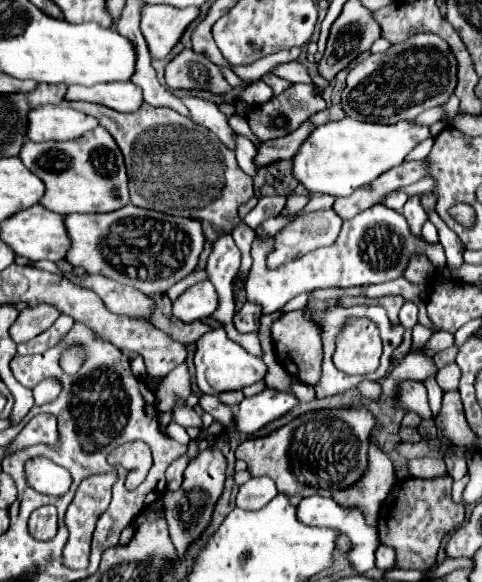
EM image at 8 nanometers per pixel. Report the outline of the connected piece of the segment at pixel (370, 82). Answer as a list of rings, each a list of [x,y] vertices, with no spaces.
[[[428,32],[410,36],[408,40],[390,46],[384,54],[370,54],[366,60],[358,62],[346,78],[346,86],[342,90],[342,110],[346,116],[362,122],[374,124],[396,124],[400,120],[414,120],[420,112],[444,104],[456,88],[456,58],[450,52],[448,44]]]

